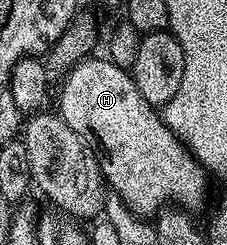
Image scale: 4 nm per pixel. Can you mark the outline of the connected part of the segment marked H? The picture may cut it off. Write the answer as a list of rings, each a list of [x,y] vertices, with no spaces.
[[[91,55],[78,61],[62,74],[63,90],[59,93],[57,113],[94,153],[110,192],[122,198],[136,215],[144,215],[143,213],[155,215],[168,203],[175,207],[201,204],[207,197],[208,174],[203,166],[191,156],[190,152],[184,151],[176,144],[167,126],[164,125],[162,116],[145,100],[141,91],[137,91],[137,83],[130,72],[117,67],[109,59],[95,56]]]

